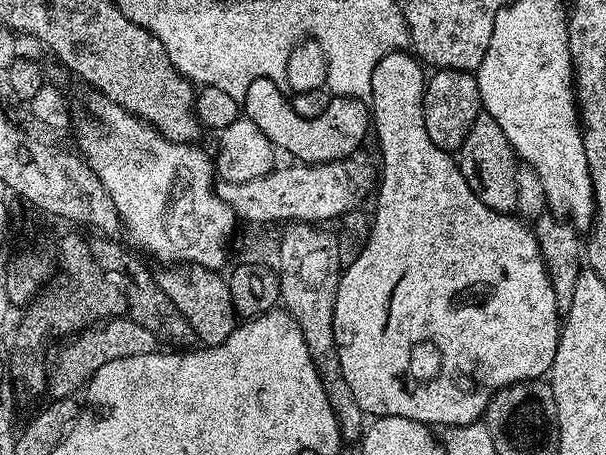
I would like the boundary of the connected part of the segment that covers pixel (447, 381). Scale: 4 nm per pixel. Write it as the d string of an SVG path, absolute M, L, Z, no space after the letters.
M408 50L389 51L381 58L379 65L375 65L375 73L371 73L371 97L368 100L371 104L371 131L374 136L377 134L377 143L381 146L379 186L375 191L377 211L372 212L373 228L367 245L361 250L357 260L348 264L341 272L333 324L343 378L347 385L351 385L351 393L355 393L355 401L366 416L407 417L411 421L428 423L437 429L448 429L478 422L493 400L494 391L509 387L512 383L528 383L548 376L549 366L555 361L561 323L555 289L549 280L534 228L516 214L501 215L495 209L487 209L487 205L483 205L483 201L479 201L479 197L475 197L475 193L467 185L460 162L450 152L439 149L439 145L435 145L435 141L431 141L427 134L427 125L423 121L426 82L426 68L416 54Z

